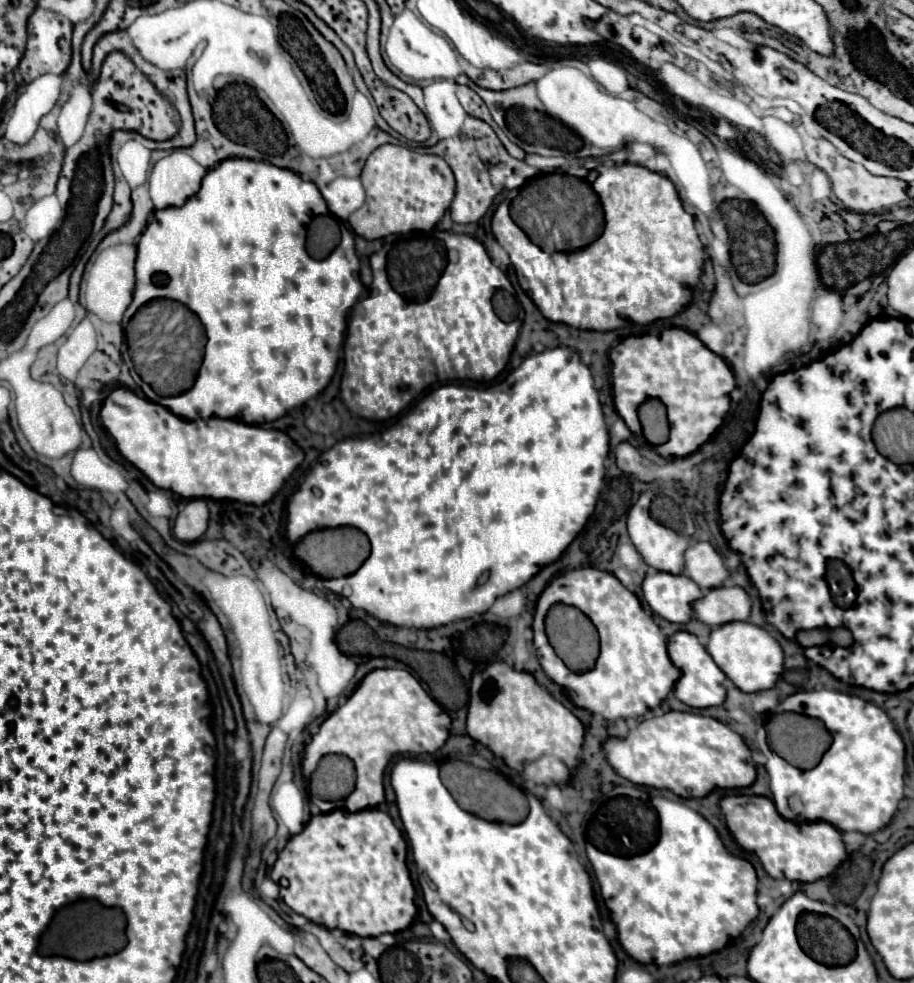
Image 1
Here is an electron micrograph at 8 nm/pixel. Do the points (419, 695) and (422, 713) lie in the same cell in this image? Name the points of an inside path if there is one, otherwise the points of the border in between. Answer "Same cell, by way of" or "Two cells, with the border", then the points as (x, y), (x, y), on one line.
Same cell, by way of (428, 703)

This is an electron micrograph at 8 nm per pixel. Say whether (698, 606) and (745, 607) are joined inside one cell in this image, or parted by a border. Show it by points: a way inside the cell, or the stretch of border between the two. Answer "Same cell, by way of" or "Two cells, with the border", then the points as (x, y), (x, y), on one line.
Same cell, by way of (722, 596)

